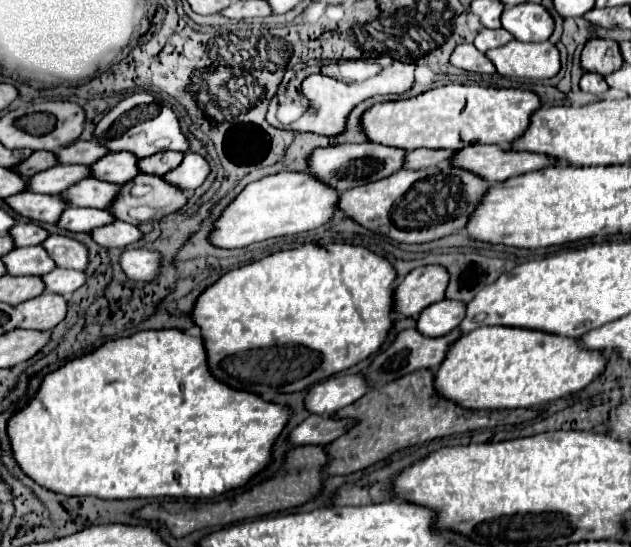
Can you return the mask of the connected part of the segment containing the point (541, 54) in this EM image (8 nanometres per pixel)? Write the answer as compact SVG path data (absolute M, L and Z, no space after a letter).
M512 40L500 48L486 52L498 74L520 78L552 78L560 70L560 56L554 44Z

